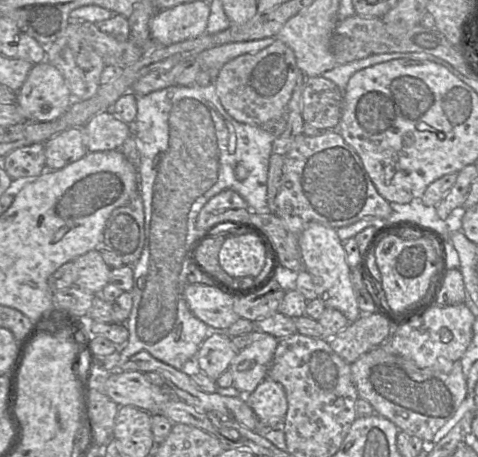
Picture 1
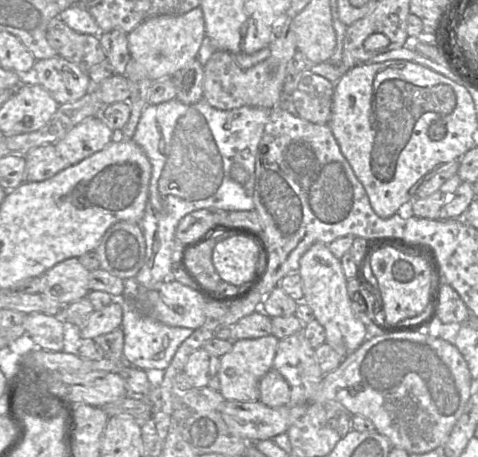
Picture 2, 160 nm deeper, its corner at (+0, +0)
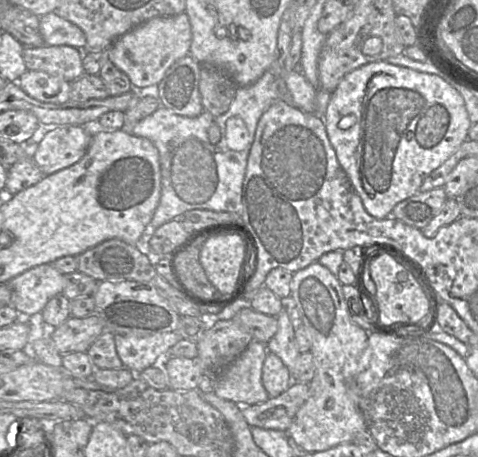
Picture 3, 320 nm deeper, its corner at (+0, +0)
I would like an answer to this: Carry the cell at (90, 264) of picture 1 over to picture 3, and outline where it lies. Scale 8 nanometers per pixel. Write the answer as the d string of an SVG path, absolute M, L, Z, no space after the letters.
M41 264L19 274L4 284L9 286L11 291L10 306L14 307L21 317L29 317L42 312L52 297L62 294L66 285L66 277L53 264Z

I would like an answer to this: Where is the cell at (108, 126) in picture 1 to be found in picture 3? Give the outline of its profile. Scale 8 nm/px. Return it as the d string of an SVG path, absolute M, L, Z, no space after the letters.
M58 125L45 134L29 156L48 176L78 162L87 152L91 139L90 131L80 125Z

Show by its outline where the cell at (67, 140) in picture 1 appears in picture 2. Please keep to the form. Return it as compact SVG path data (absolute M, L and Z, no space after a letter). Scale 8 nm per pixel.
M55 144L33 148L25 155L25 182L47 180L71 166L58 154Z

